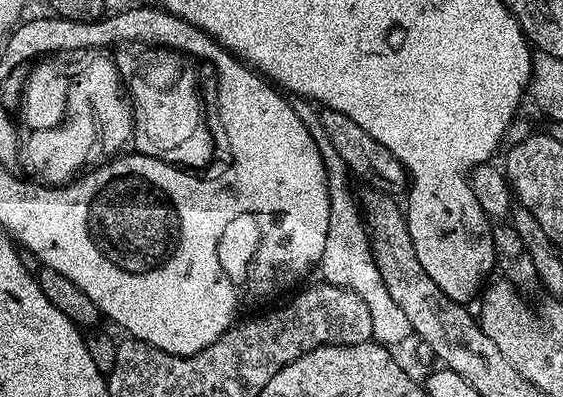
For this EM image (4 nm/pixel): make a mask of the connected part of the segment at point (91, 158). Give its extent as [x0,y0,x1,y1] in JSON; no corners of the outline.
[25,52,133,186]

